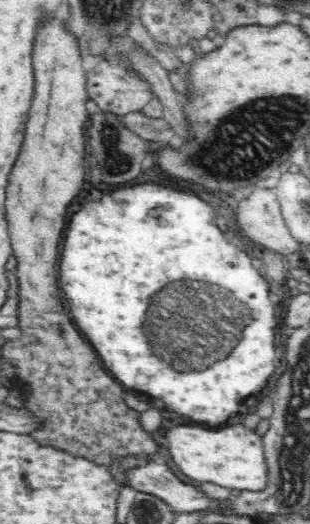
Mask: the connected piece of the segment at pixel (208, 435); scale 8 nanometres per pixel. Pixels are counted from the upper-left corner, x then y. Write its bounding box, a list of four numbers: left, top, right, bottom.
[165,425,267,491]

